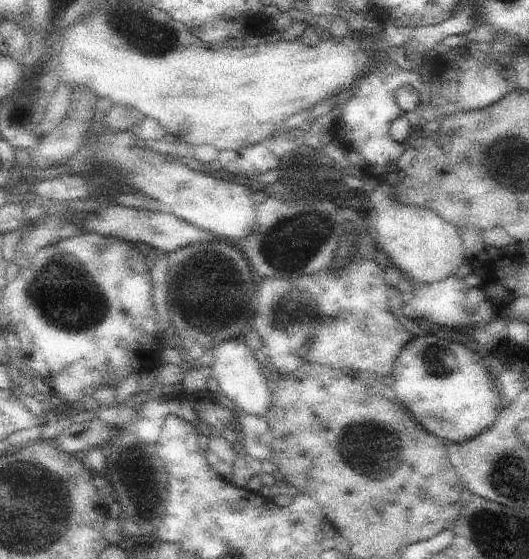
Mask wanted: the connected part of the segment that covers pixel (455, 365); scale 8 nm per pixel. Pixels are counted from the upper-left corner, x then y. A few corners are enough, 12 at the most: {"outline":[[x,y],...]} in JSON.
{"outline":[[452,334],[413,336],[391,375],[426,431],[461,443],[502,396],[485,359]]}

